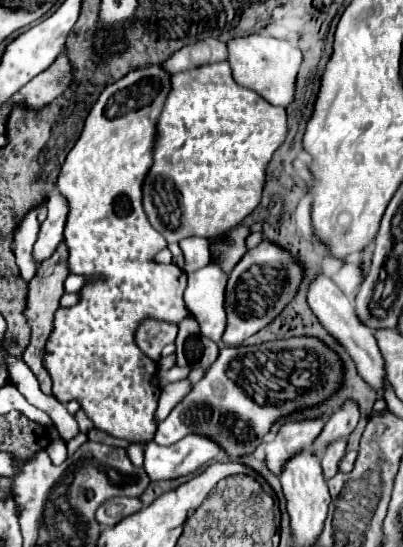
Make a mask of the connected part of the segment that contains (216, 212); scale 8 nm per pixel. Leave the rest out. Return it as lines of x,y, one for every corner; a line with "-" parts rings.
226,61
202,65
192,71
172,75
172,91
166,99
158,121
158,141
154,149
154,165
144,181
144,211
152,227
164,235
168,243
186,237
216,237
242,223
262,199
266,183
266,167
274,151
284,143
288,133
286,109
270,105
252,89
238,85

